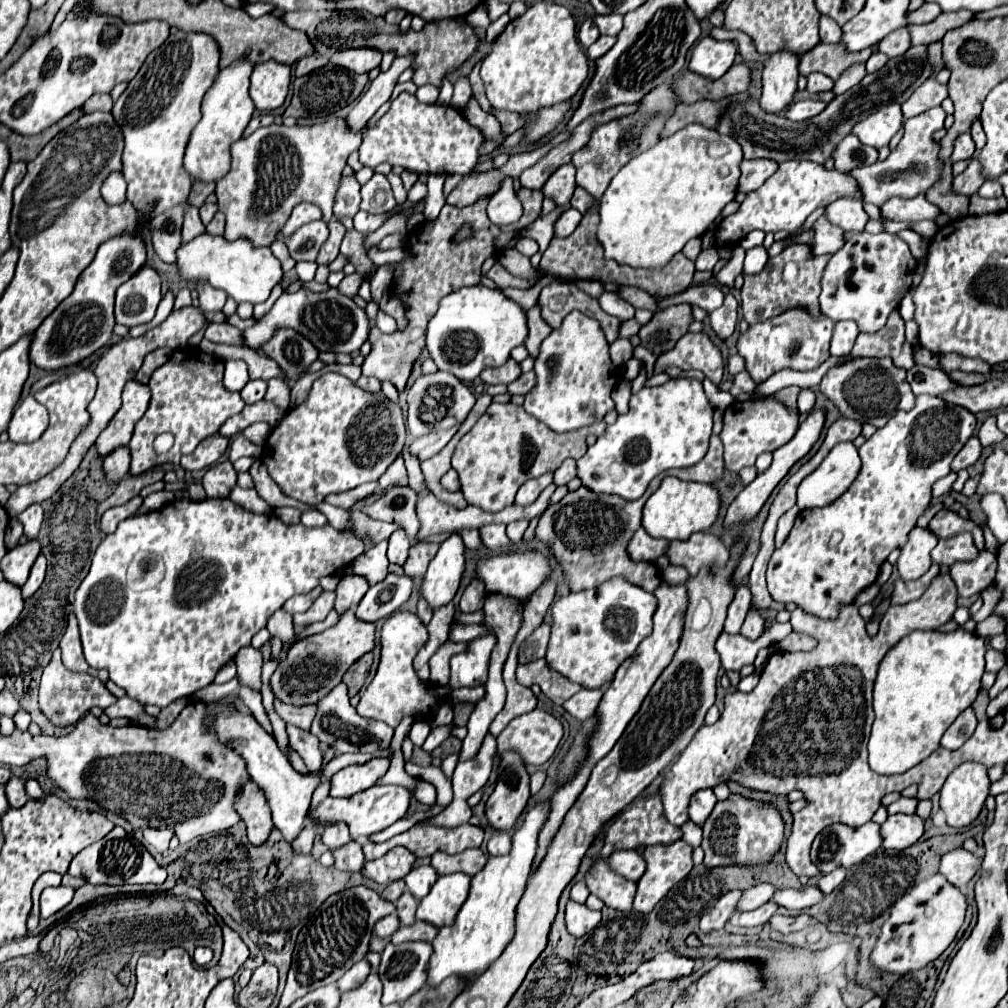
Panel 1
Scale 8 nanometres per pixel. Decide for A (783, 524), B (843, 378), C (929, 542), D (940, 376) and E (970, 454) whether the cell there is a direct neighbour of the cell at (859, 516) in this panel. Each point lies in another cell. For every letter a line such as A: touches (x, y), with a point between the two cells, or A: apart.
A: touches (790, 530)
B: touches (899, 410)
C: touches (908, 537)
D: touches (928, 394)
E: touches (958, 452)

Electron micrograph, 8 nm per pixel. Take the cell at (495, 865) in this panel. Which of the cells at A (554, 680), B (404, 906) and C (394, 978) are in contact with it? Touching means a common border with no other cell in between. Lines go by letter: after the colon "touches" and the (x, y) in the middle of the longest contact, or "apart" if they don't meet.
A: apart
B: apart
C: touches (427, 965)

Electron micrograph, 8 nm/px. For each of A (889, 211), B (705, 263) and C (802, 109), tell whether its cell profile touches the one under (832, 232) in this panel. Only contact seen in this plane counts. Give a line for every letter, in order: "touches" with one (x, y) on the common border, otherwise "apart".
A: apart
B: apart
C: apart

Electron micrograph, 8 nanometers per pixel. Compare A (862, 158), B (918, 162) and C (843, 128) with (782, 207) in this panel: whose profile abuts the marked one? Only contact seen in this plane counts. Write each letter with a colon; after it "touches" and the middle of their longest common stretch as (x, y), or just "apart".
A: touches (841, 172)
B: touches (858, 184)
C: touches (803, 159)

